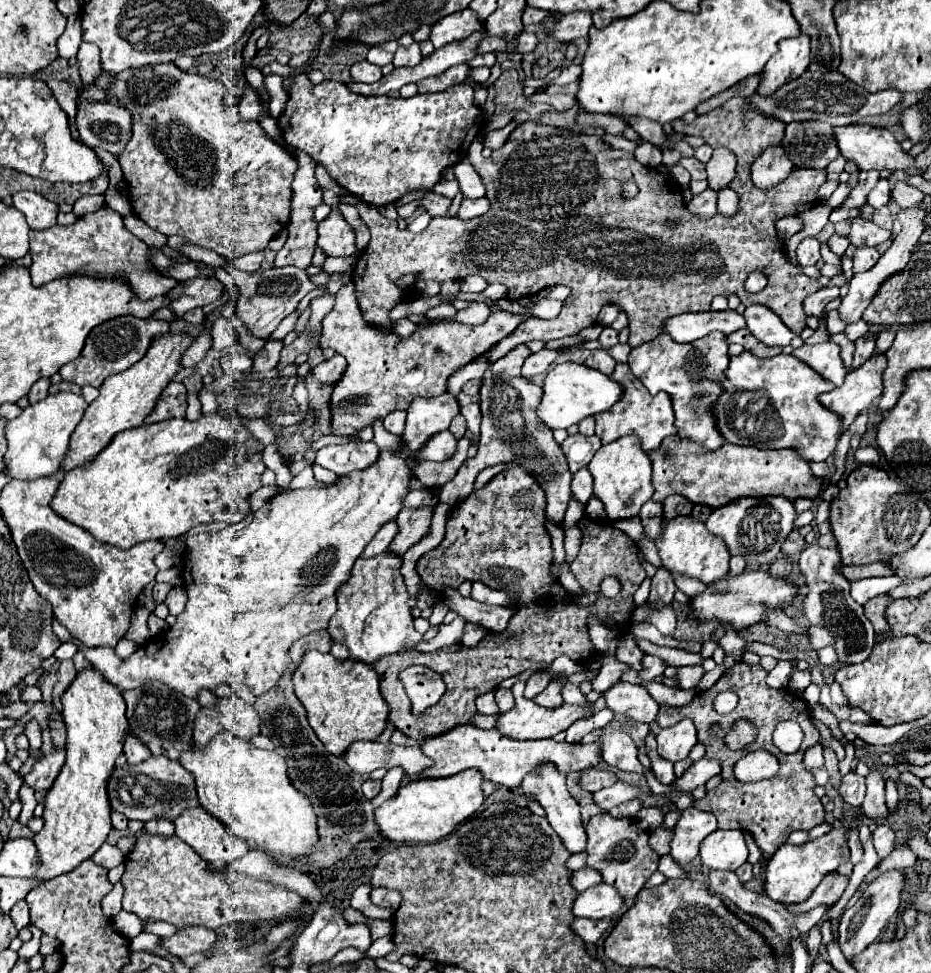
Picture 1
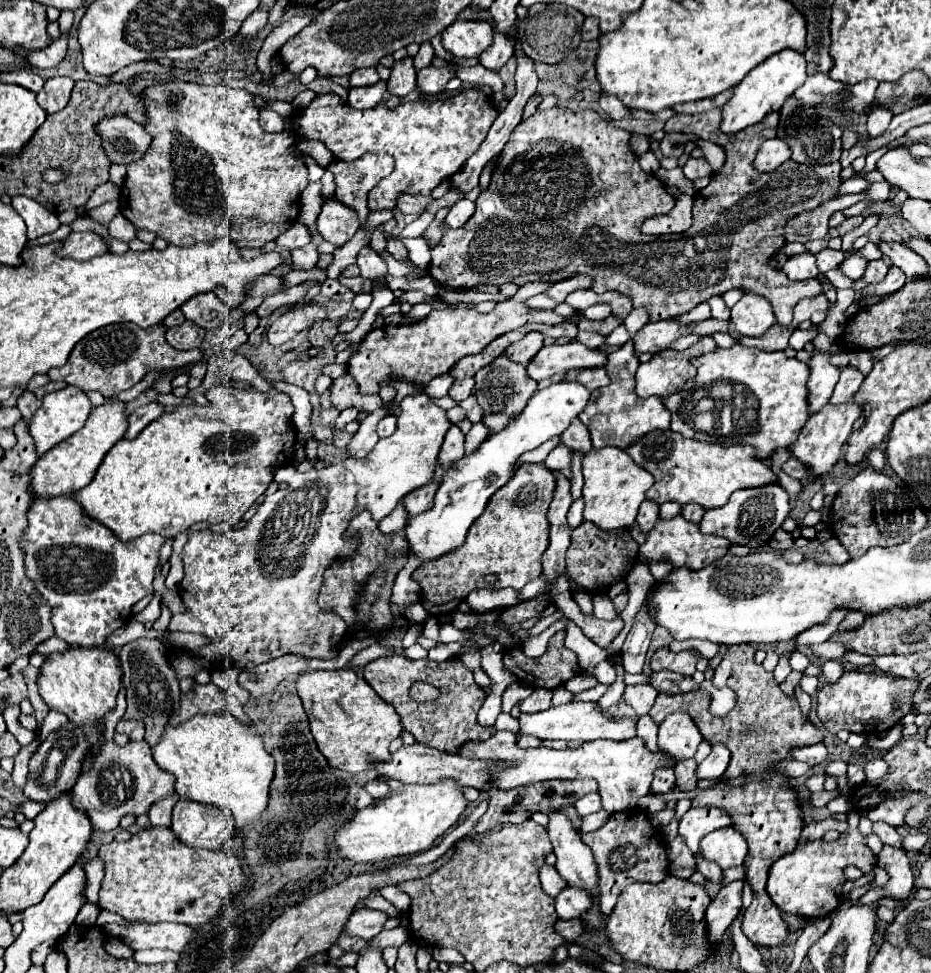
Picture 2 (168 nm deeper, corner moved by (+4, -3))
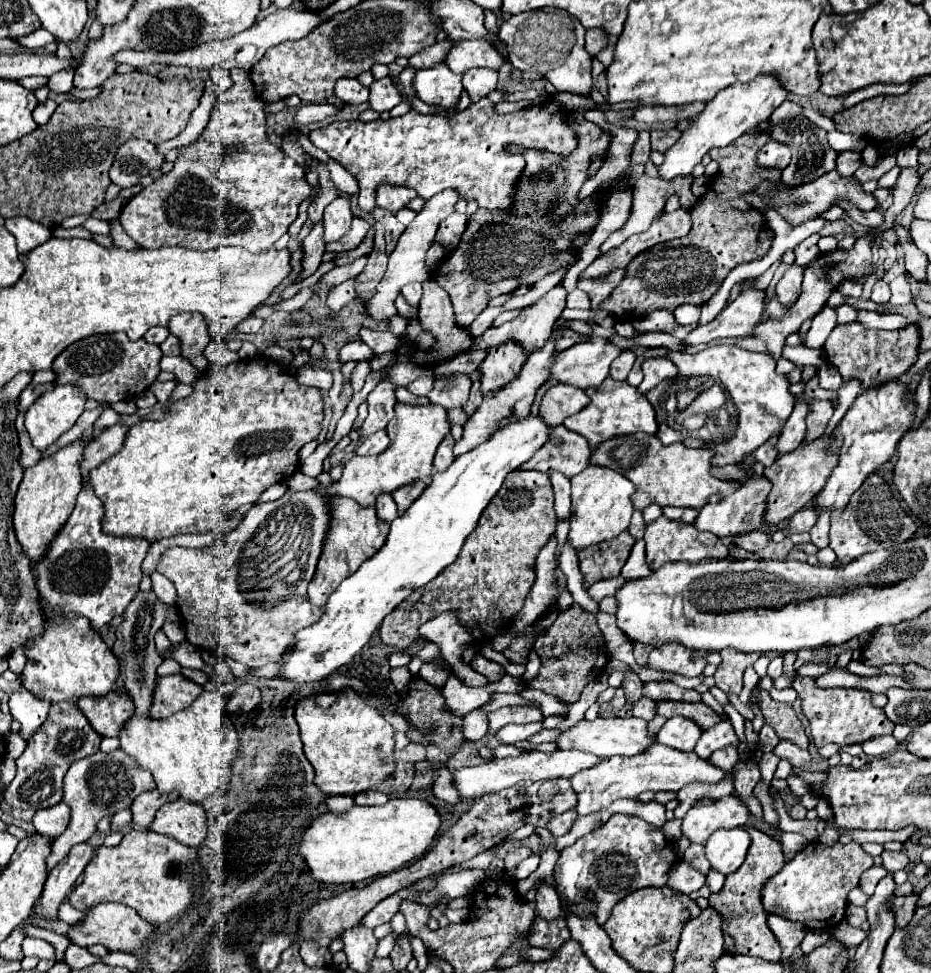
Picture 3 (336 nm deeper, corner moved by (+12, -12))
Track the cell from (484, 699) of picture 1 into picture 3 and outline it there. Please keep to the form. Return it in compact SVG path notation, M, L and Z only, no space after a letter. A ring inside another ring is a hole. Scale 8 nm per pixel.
M480 707L480 709L474 709L468 715L464 715L462 733L464 733L466 741L480 741L488 733L488 713Z

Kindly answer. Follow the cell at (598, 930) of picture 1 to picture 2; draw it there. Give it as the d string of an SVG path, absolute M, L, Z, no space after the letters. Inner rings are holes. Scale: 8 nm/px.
M574 918L574 920L558 920L554 924L554 930L570 944L570 942L576 942L576 938L584 932L584 926L582 926L582 920L580 918Z

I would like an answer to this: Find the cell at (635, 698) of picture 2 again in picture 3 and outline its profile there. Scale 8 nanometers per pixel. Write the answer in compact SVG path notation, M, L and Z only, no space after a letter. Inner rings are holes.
M642 697L642 699L632 703L632 715L650 721L656 715L656 703L652 699L648 699L648 697Z

